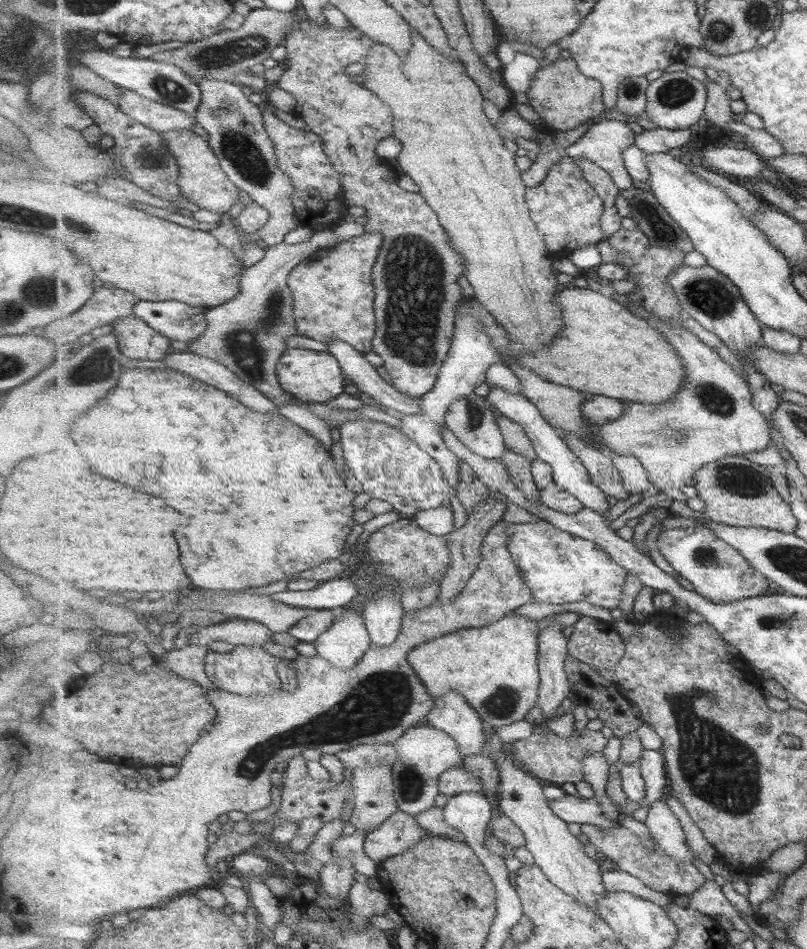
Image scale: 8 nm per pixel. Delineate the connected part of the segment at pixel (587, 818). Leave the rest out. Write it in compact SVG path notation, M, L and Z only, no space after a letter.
M565 794L560 799L549 799L548 803L554 813L565 822L576 822L580 825L594 824L605 831L623 827L619 821L610 820L603 815L599 801L595 797L585 799L577 794Z

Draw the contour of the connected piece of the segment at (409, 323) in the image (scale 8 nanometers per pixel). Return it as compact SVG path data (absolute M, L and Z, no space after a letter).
M309 17L303 18L300 26L296 27L295 30L291 32L291 34L287 35L284 40L283 44L288 54L286 59L290 62L290 67L284 70L283 75L276 85L289 92L296 99L295 109L299 112L299 114L301 114L302 119L306 123L306 129L321 137L327 156L331 159L331 162L333 162L335 170L338 170L341 175L344 192L342 196L344 197L344 202L348 206L361 206L366 210L365 215L369 219L364 224L365 232L378 232L379 234L382 234L383 242L381 243L380 253L377 257L373 274L374 285L376 288L375 306L377 330L373 340L373 351L380 355L382 360L385 362L383 364L384 368L387 372L389 372L392 384L397 390L399 390L399 392L408 394L413 398L417 398L419 396L422 398L424 394L430 393L435 388L435 383L438 381L439 373L441 372L442 366L445 364L452 347L456 329L456 314L458 313L457 308L460 305L459 300L463 300L463 288L457 284L457 280L459 280L461 276L465 276L464 258L462 258L462 254L459 254L456 250L454 250L454 247L450 245L449 235L443 228L442 222L439 220L438 213L435 212L429 204L427 204L423 195L420 192L408 192L403 190L403 188L399 188L399 186L397 186L397 179L402 172L393 168L389 163L389 159L378 155L378 146L381 144L381 141L394 137L394 120L396 117L394 115L394 110L382 98L379 98L377 94L373 94L373 92L365 88L365 86L359 86L359 84L351 82L351 78L349 78L349 75L345 72L345 68L347 68L347 66L351 66L351 64L361 62L363 58L367 58L369 48L363 44L366 40L367 38L363 40L363 34L361 34L358 29L354 29L351 25L348 28L339 29L335 28L335 26L326 24L323 28L321 28L319 24L315 24L315 22L313 22L313 20Z

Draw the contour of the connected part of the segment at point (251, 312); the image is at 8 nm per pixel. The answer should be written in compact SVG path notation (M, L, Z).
M331 228L324 230L317 230L314 232L312 237L303 243L296 244L286 244L282 242L281 244L268 247L266 250L266 257L247 268L243 276L241 276L241 290L240 293L225 304L218 306L217 308L212 308L206 311L205 318L207 319L207 328L197 337L187 344L189 350L193 351L195 354L205 356L207 358L213 359L218 363L223 363L229 370L238 374L245 382L252 384L257 390L265 393L271 398L277 405L283 404L297 404L297 405L307 405L308 409L313 412L316 416L323 419L328 428L341 428L345 421L357 419L364 419L363 415L361 418L351 411L351 409L340 409L331 408L324 403L308 402L297 403L294 399L291 399L289 395L285 395L286 390L282 387L278 377L278 364L280 363L281 357L286 352L287 340L291 336L298 334L298 322L294 313L294 302L295 295L293 289L289 286L289 276L295 270L298 264L301 264L306 258L309 258L312 254L315 254L319 249L332 249L336 247L339 243L337 238Z

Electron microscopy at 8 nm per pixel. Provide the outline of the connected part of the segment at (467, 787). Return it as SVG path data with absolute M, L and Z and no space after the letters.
M464 765L445 770L440 774L439 778L440 792L445 796L452 797L464 792L479 792L481 793L484 788L484 782L474 775Z

